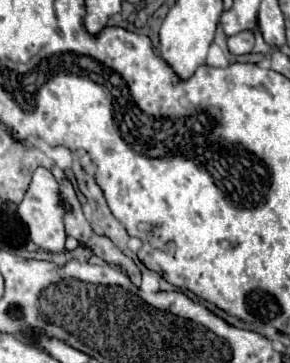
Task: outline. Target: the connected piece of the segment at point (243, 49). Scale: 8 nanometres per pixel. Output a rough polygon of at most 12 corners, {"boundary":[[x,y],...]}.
{"boundary":[[243,30],[229,36],[233,54],[247,54],[253,50],[253,30]]}

